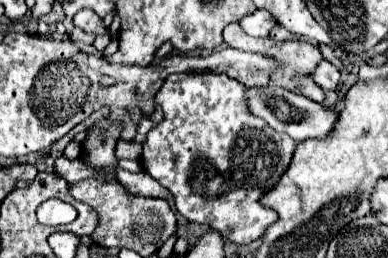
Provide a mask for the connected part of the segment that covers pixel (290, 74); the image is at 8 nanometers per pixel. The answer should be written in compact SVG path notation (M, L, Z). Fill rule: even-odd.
M230 23L226 29L224 29L224 41L228 47L234 47L234 49L240 49L240 51L250 51L250 53L260 53L260 55L266 55L266 57L272 57L272 59L278 59L282 63L282 71L276 71L274 73L274 83L284 87L284 89L290 89L290 91L298 91L298 77L300 75L310 75L310 71L314 71L314 67L322 61L322 53L316 45L308 43L308 41L302 41L302 39L288 39L288 41L276 41L272 37L250 37L246 35L238 23Z

